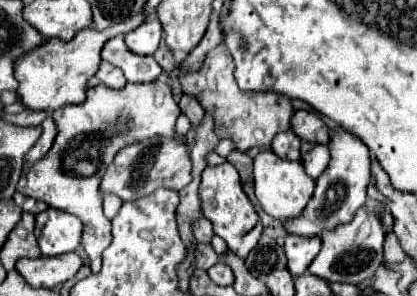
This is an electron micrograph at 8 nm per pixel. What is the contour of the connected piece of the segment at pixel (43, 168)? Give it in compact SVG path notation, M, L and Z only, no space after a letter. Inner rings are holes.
M162 82L132 84L116 90L104 84L86 90L82 104L68 104L52 112L58 126L58 136L42 160L24 162L18 192L42 200L52 208L76 214L84 224L82 248L90 260L90 270L100 272L100 260L106 246L110 246L110 220L102 212L100 182L104 170L114 154L134 142L152 136L172 136L174 124L180 114L170 86Z

